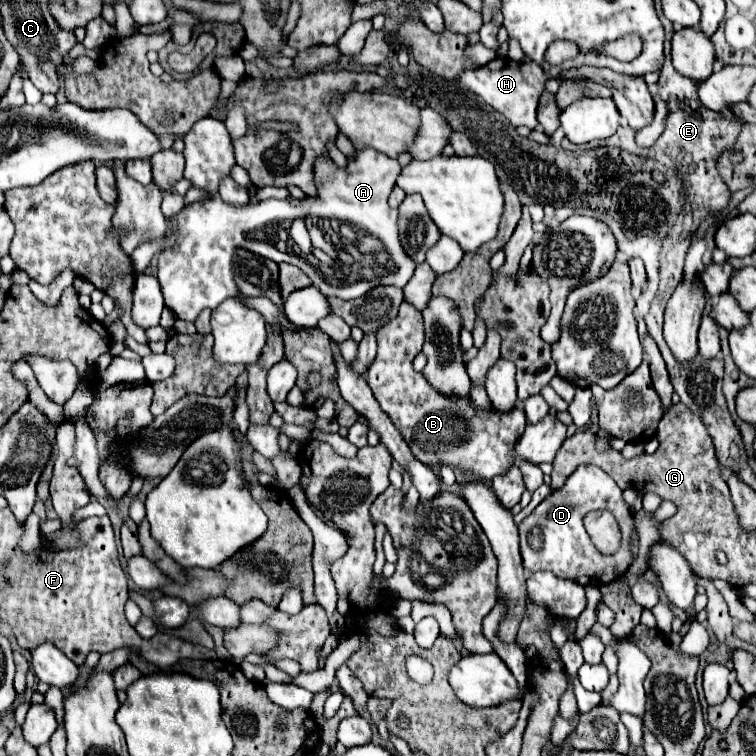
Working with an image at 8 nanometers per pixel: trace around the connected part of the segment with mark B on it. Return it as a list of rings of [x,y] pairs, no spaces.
[[[402,302],[398,316],[378,330],[376,338],[378,338],[378,354],[366,374],[368,386],[372,388],[374,398],[380,402],[382,410],[390,416],[392,424],[396,424],[398,432],[410,446],[412,454],[422,464],[432,468],[438,468],[438,466],[458,468],[466,476],[466,480],[474,480],[474,482],[488,482],[492,480],[492,476],[506,472],[512,466],[512,448],[526,428],[526,414],[520,406],[514,406],[508,412],[500,412],[494,406],[490,406],[488,410],[482,410],[468,398],[446,396],[436,388],[432,388],[432,384],[424,378],[424,374],[412,368],[412,360],[422,350],[422,344],[424,344],[424,324],[422,324],[422,314],[406,302]]]

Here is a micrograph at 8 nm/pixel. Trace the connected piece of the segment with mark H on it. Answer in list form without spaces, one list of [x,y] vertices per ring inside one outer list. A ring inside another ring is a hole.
[[[496,58],[480,68],[464,70],[456,78],[456,82],[468,92],[480,96],[488,106],[506,116],[514,126],[528,126],[530,130],[534,130],[538,126],[536,120],[538,98],[544,92],[544,84],[548,78],[550,76],[536,62],[514,62],[510,58]]]

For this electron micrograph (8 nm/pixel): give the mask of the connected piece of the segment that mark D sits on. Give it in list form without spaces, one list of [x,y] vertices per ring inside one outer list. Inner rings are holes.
[[[580,466],[576,472],[566,480],[564,488],[554,490],[546,500],[542,500],[534,512],[524,518],[518,526],[520,530],[520,554],[524,560],[524,568],[530,572],[536,570],[550,570],[558,578],[574,580],[582,586],[600,588],[618,580],[628,566],[632,564],[630,552],[630,534],[634,528],[634,516],[630,514],[628,506],[622,500],[622,490],[618,484],[604,474],[602,468],[596,466]],[[590,510],[610,510],[620,526],[622,544],[616,554],[602,554],[590,540],[588,532],[582,526],[582,518]]]

